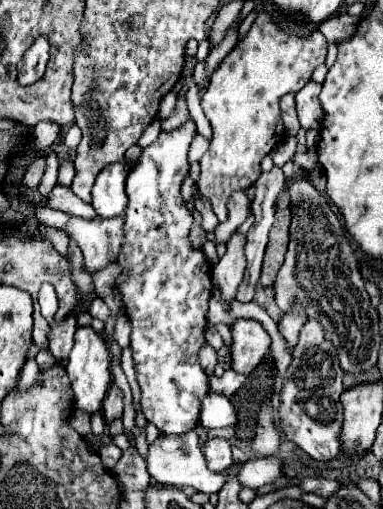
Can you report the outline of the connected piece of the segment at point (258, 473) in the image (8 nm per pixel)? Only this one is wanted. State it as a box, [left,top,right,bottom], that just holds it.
[236,457,284,489]

